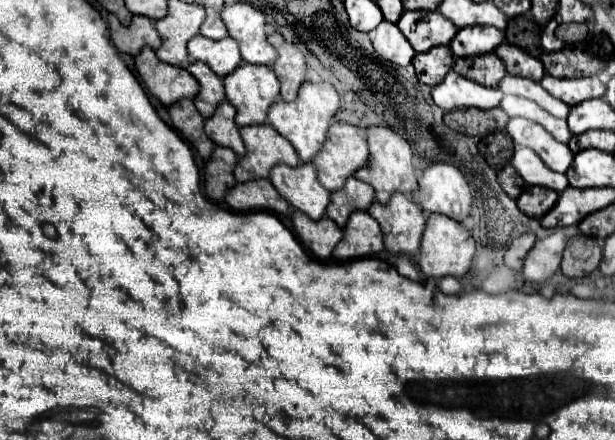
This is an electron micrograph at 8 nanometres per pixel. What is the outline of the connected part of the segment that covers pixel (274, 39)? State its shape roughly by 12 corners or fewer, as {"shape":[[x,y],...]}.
{"shape":[[279,32],[269,42],[279,54],[273,70],[281,98],[293,102],[307,82],[305,56]]}

